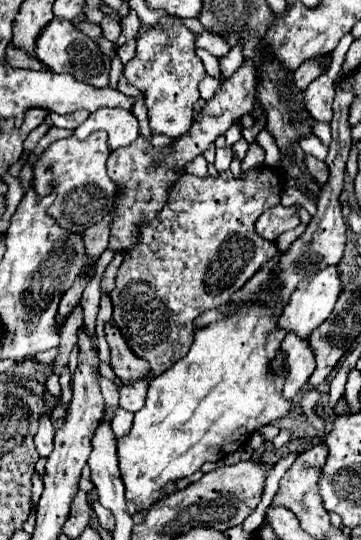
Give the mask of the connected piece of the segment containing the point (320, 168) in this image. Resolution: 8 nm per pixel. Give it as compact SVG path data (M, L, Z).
M304 156L304 164L306 164L306 170L312 174L312 178L318 182L318 184L324 184L328 180L328 166L314 158L314 156Z

